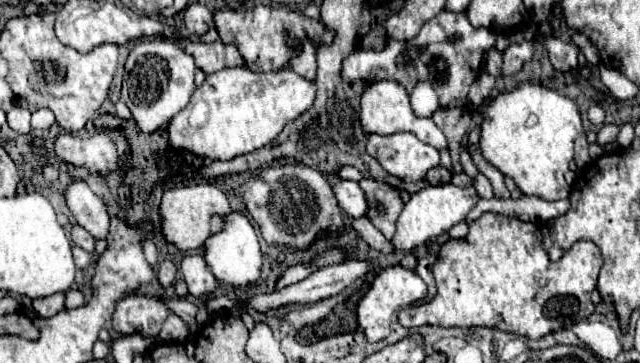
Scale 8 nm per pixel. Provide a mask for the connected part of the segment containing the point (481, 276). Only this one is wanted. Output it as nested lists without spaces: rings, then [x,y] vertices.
[[[485,212],[479,220],[469,226],[469,234],[461,240],[447,240],[441,246],[439,258],[433,264],[433,276],[437,284],[437,294],[431,302],[419,306],[407,306],[399,312],[399,324],[405,328],[417,328],[423,324],[433,326],[487,326],[503,332],[513,332],[527,338],[541,338],[553,330],[569,328],[577,320],[593,314],[595,306],[591,302],[591,292],[597,286],[597,276],[603,266],[601,250],[589,242],[581,240],[573,244],[565,258],[551,262],[543,248],[539,230],[533,222],[523,222],[495,212]]]

